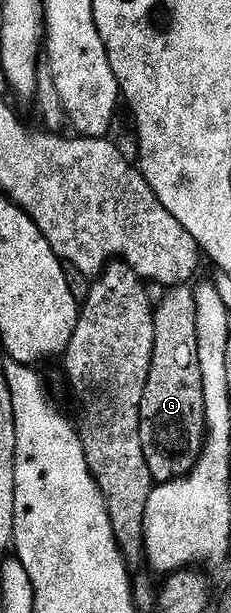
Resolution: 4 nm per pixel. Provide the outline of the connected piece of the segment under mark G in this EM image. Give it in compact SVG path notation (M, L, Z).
M180 285L164 290L162 294L163 300L153 307L155 340L139 402L139 436L152 480L170 481L192 466L190 451L194 452L204 438L205 420L203 382L197 361L194 292L190 286Z

